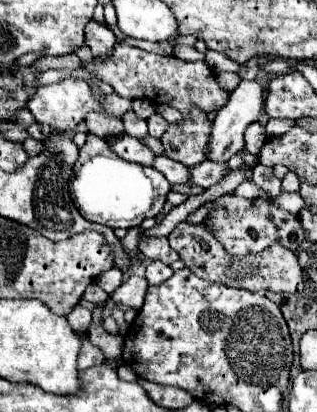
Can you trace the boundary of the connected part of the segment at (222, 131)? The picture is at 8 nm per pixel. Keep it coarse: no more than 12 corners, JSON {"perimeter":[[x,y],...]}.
{"perimeter":[[241,79],[219,109],[209,159],[229,161],[263,111],[263,83]]}

